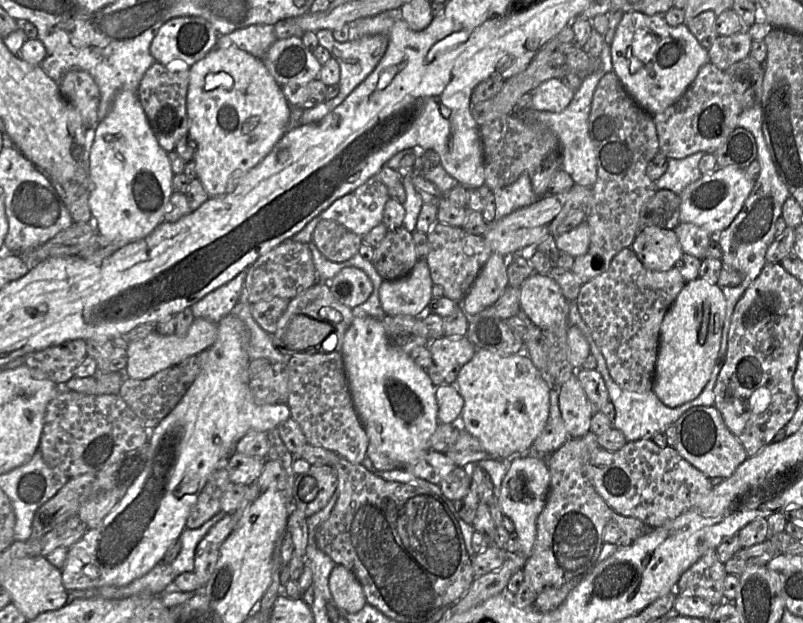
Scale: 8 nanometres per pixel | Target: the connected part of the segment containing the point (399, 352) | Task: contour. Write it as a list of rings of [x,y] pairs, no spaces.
[[[370,316],[353,319],[347,329],[341,349],[345,373],[354,408],[367,434],[369,445],[391,460],[397,468],[415,464],[430,450],[430,438],[440,424],[436,388],[426,370],[417,366],[411,355],[391,342],[382,322]]]

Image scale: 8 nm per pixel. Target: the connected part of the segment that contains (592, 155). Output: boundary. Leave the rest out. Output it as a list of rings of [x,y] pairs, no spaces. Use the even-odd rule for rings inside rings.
[[[604,42],[600,53],[600,65],[598,69],[582,79],[579,89],[575,92],[569,105],[561,112],[548,112],[540,110],[519,111],[519,114],[529,123],[538,123],[549,129],[559,139],[561,155],[563,157],[561,169],[567,172],[574,183],[583,187],[593,187],[597,180],[597,158],[594,146],[588,132],[588,118],[594,90],[600,79],[608,72],[613,71],[611,61],[611,48]]]

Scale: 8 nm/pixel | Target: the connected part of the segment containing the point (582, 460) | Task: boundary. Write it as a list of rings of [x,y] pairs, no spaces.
[[[589,431],[580,438],[569,438],[555,452],[545,456],[551,481],[545,506],[537,519],[537,534],[531,555],[523,567],[524,580],[540,594],[546,588],[561,587],[572,578],[586,575],[601,553],[603,531],[613,510],[596,492],[587,476],[592,453],[601,448],[597,435]]]

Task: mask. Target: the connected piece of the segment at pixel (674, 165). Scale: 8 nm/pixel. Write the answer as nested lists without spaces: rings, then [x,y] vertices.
[[[696,152],[682,159],[668,158],[667,170],[655,181],[658,189],[667,189],[678,195],[691,183],[702,177],[699,161],[705,152]]]

